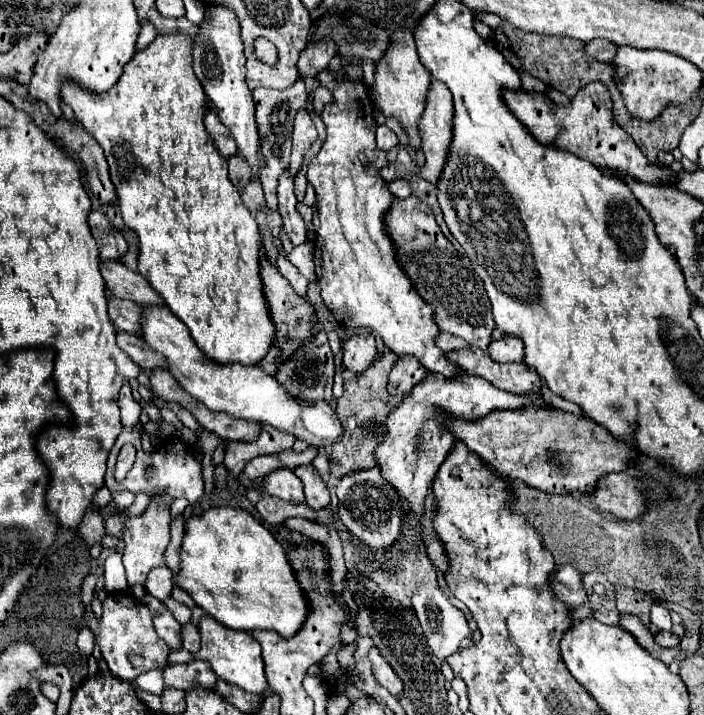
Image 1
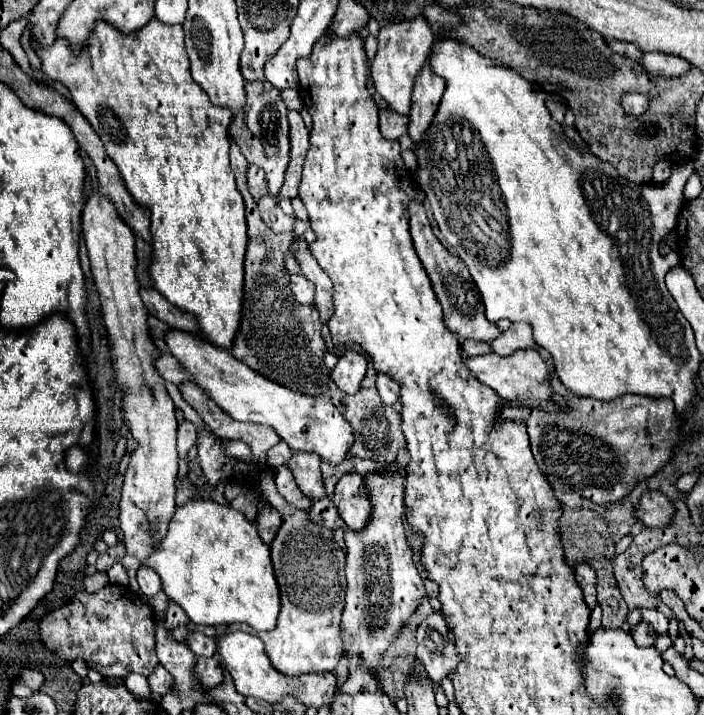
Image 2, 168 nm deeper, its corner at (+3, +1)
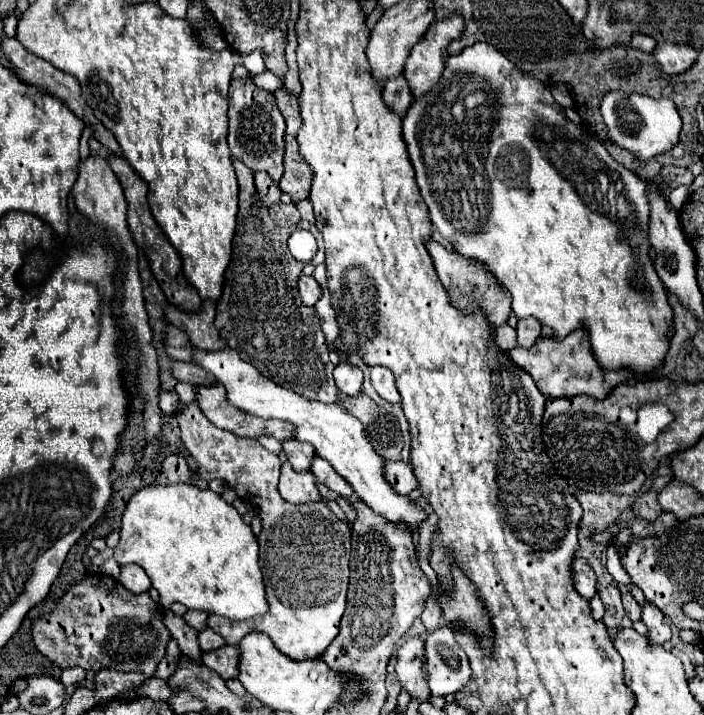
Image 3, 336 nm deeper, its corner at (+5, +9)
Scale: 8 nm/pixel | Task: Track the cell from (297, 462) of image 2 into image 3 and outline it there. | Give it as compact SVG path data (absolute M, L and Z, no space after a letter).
M287 439L283 443L283 451L287 455L287 461L291 463L291 467L295 471L311 471L311 463L315 459L315 451L313 451L313 445L311 443L301 443L301 441L295 441L295 439Z

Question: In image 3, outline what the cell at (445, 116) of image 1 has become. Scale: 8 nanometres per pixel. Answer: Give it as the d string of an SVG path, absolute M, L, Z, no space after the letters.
M449 15L447 19L435 21L423 39L411 49L405 65L405 79L413 91L413 99L423 99L427 91L439 81L447 55L447 45L451 39L459 39L463 33L461 15Z

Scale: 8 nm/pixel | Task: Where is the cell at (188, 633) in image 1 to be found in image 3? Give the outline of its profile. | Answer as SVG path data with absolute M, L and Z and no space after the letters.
M205 629L205 631L199 631L199 647L201 651L215 651L219 647L225 645L225 639L215 633L213 629Z

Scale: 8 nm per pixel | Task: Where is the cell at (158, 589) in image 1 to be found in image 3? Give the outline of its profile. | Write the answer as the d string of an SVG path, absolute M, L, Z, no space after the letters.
M125 565L125 567L121 567L119 583L125 589L129 589L131 593L145 593L151 587L149 577L145 575L145 569L137 567L137 565Z

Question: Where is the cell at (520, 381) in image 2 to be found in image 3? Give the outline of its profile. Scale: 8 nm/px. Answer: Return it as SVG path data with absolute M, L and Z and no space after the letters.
M585 329L573 331L563 341L557 341L554 337L539 337L537 343L533 343L533 347L518 346L505 354L515 365L525 369L533 377L533 381L541 393L551 398L589 395L593 399L599 399L599 397L603 399L617 383L627 381L631 377L627 371L603 371L597 365L593 353L591 353L589 335Z

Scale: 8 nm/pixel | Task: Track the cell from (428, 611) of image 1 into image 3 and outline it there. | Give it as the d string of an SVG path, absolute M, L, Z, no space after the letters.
M437 627L427 635L423 665L433 695L453 695L471 679L469 659L449 627Z

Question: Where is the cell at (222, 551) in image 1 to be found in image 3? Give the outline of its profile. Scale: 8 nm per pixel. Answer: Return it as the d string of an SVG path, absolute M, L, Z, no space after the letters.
M187 483L143 487L129 499L119 533L121 539L115 547L115 561L119 565L137 563L143 567L151 585L159 591L159 603L163 609L169 609L171 603L181 603L187 609L223 615L227 619L251 619L269 611L263 573L259 567L257 537L237 509L211 489L201 491Z

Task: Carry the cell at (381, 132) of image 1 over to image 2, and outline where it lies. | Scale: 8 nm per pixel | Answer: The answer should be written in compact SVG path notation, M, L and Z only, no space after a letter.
M393 109L379 111L379 127L381 127L383 137L387 137L387 139L399 139L401 135L405 135L407 123L409 123L407 115L399 115Z

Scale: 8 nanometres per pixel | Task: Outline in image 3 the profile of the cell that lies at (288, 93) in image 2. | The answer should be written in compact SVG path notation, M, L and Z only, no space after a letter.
M265 71L261 75L255 75L253 77L253 83L259 87L259 89L265 89L265 91L279 91L279 89L285 89L283 85L283 79L277 79L277 75L273 75L271 71Z

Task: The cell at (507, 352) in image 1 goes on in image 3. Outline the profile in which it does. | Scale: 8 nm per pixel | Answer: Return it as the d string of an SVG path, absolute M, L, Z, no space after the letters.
M527 317L527 319L521 319L517 323L519 347L531 347L539 335L541 335L541 323L535 317Z

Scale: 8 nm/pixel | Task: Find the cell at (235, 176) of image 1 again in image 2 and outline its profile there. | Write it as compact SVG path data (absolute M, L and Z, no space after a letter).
M251 165L249 171L247 171L247 185L249 185L249 191L255 199L261 199L263 195L269 195L265 173L263 173L263 169L259 169L255 165Z

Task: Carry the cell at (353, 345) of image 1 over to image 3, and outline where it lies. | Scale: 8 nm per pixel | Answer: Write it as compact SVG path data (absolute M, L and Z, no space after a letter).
M343 361L335 367L333 375L335 375L335 383L337 383L339 391L343 391L345 395L357 395L361 391L363 371L357 365Z

